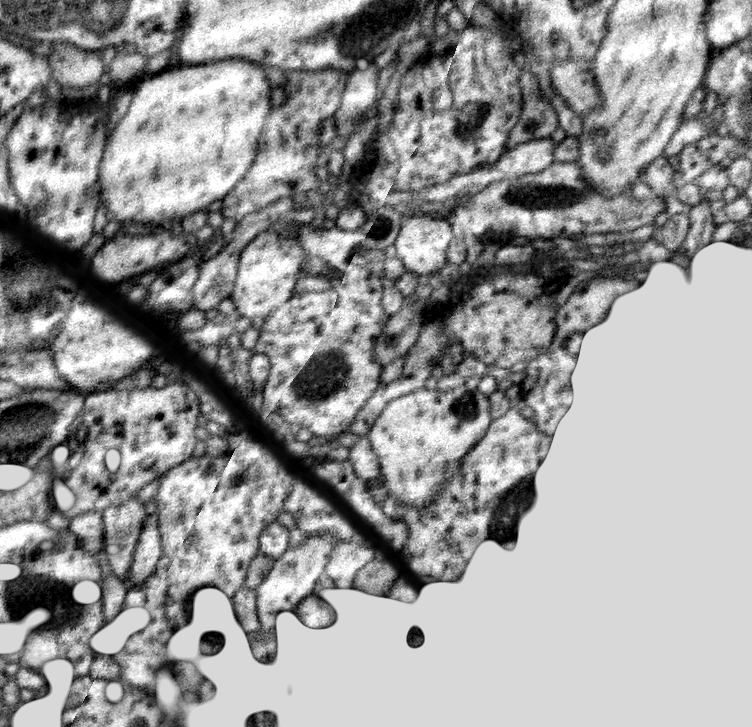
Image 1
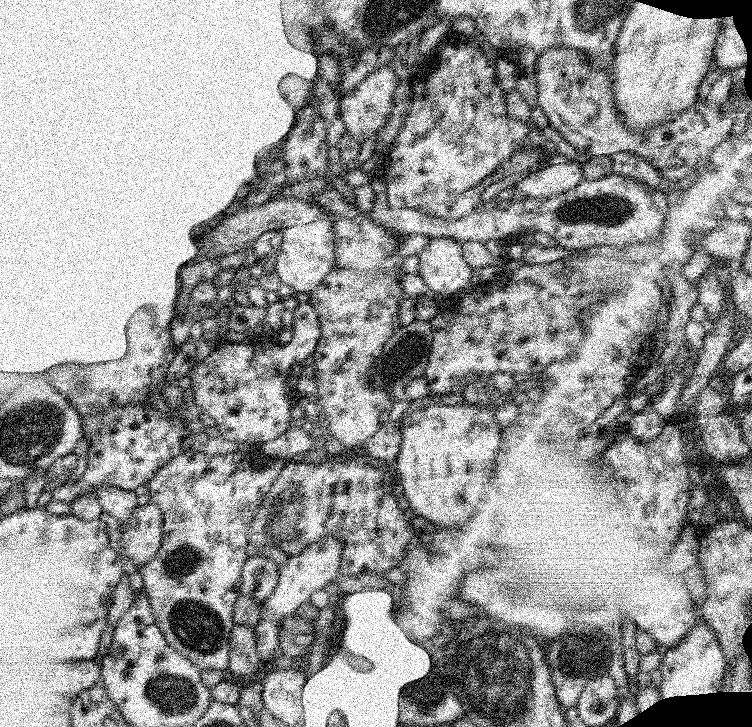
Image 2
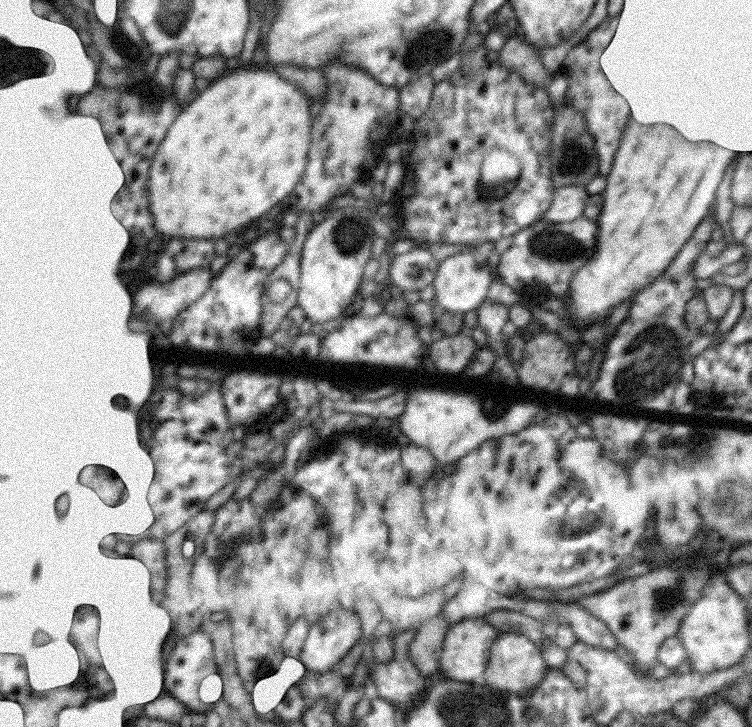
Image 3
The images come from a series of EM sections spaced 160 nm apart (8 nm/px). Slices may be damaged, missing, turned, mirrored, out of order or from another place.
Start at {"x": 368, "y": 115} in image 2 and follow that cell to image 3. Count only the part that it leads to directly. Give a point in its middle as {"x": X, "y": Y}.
{"x": 417, "y": 98}

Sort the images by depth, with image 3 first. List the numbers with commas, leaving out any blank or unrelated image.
3, 1, 2

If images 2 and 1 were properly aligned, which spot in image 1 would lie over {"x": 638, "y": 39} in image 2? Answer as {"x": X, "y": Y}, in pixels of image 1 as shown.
{"x": 641, "y": 10}

